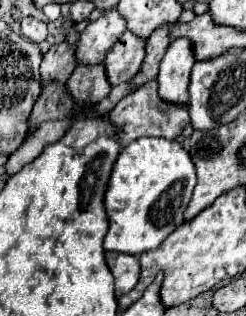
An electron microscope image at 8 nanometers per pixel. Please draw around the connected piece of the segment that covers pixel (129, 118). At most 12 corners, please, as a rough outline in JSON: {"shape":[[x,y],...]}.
{"shape":[[156,80],[104,116],[120,146],[142,136],[174,140],[188,106],[158,96]]}

